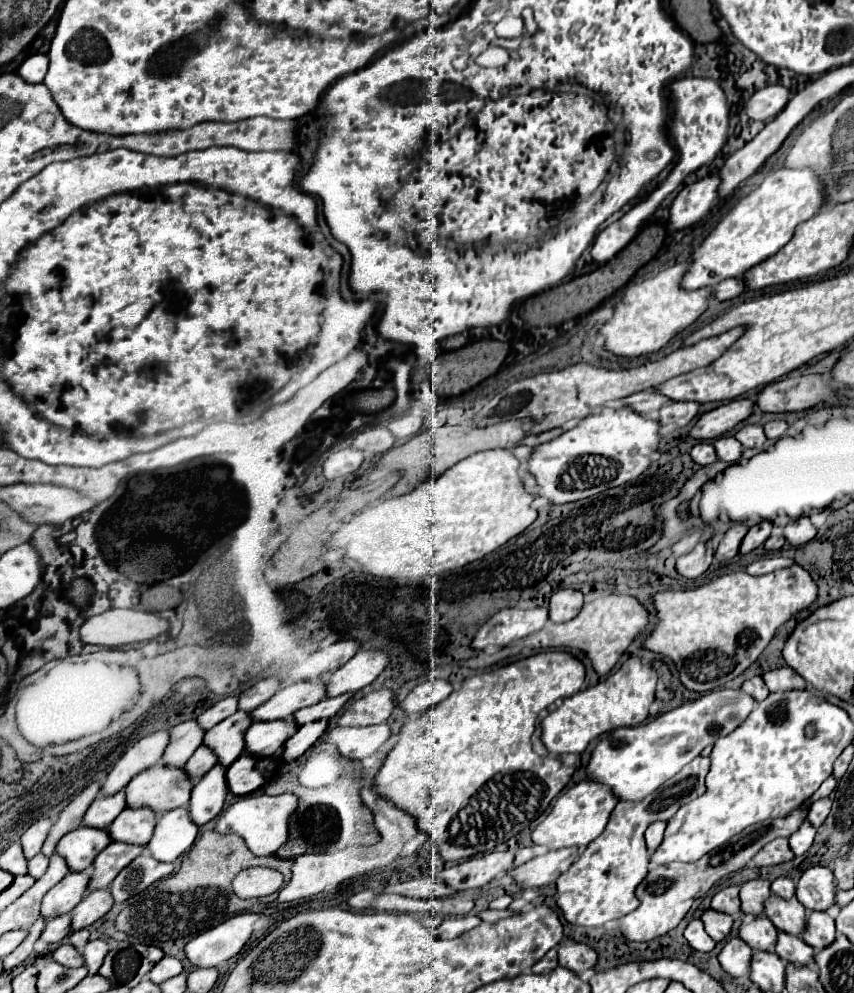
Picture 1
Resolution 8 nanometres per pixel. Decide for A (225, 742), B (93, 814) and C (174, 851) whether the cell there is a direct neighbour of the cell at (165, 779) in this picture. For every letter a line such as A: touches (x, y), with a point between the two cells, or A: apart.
A: apart
B: touches (125, 797)
C: touches (174, 808)

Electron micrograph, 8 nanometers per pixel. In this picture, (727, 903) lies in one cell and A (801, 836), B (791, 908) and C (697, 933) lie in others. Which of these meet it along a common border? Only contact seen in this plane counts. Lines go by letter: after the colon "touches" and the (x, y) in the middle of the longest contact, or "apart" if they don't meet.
A: apart
B: apart
C: apart

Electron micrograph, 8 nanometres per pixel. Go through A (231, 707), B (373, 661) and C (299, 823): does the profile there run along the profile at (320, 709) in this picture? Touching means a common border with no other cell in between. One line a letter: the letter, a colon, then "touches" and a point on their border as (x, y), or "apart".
A: apart
B: touches (339, 694)
C: apart

